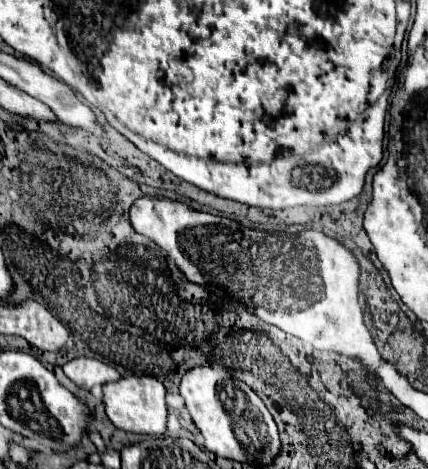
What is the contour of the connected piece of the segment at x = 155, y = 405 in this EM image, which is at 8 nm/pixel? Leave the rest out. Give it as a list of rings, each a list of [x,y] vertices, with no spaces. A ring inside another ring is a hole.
[[[129,375],[121,377],[119,381],[103,385],[103,403],[107,409],[109,419],[115,427],[129,431],[129,433],[143,433],[143,435],[163,435],[167,423],[167,407],[165,407],[165,387],[161,381],[143,375]]]

